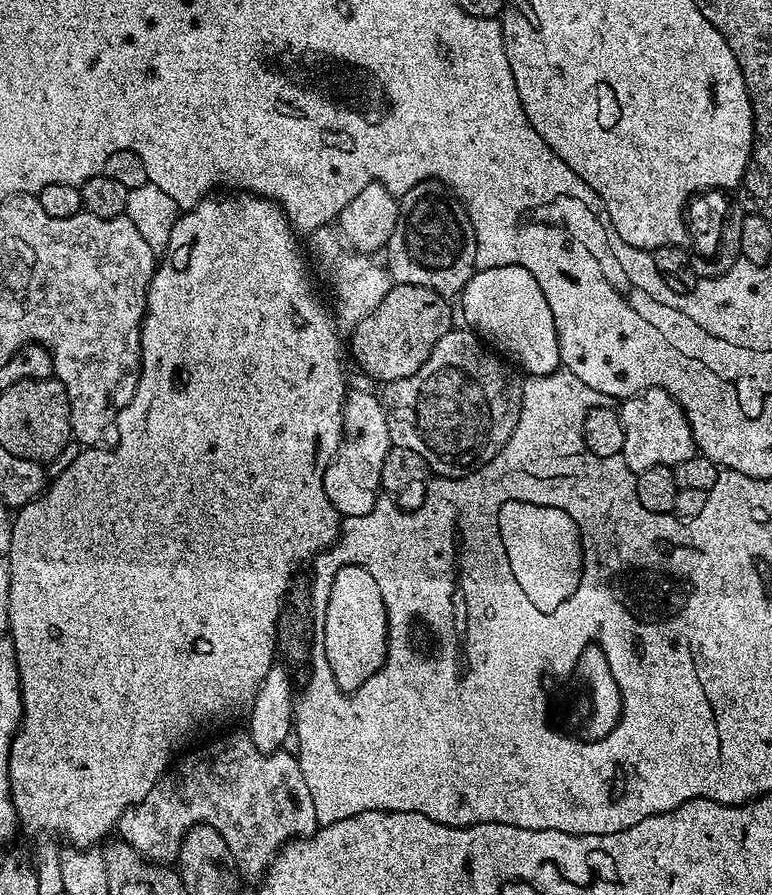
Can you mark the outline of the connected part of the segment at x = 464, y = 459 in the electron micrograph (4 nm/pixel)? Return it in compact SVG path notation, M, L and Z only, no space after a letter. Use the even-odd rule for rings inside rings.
M453 327L438 341L438 346L430 350L430 358L426 358L426 362L422 362L422 366L418 366L410 378L390 380L383 385L386 426L393 445L414 450L414 454L419 454L437 477L469 476L490 462L490 458L494 458L502 446L506 446L510 434L514 434L518 414L522 410L521 381L516 381L499 359L503 360L495 351L485 347L475 332Z

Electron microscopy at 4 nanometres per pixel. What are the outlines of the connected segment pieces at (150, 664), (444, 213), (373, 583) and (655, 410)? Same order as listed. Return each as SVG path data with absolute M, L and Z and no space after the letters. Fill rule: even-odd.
M224 194L221 200L212 199L205 198L201 200L198 206L187 209L177 219L176 225L172 227L170 232L167 249L159 257L156 273L153 274L148 287L148 311L140 331L140 381L134 390L134 398L131 403L120 411L118 439L115 441L114 447L111 450L80 450L80 453L57 474L56 481L53 484L51 481L47 485L46 494L33 500L31 504L25 504L23 508L15 513L12 522L7 635L12 641L14 654L18 658L20 693L22 694L22 706L24 707L24 713L20 719L20 729L16 731L16 736L12 740L10 758L8 759L12 805L16 811L19 827L23 831L25 828L28 832L65 832L68 835L67 843L78 848L91 848L99 845L109 835L107 832L111 828L113 831L119 825L124 811L127 808L132 808L135 804L140 804L142 798L146 798L146 794L150 794L150 790L160 781L161 776L169 771L174 758L179 757L182 750L187 749L193 743L191 740L200 731L208 732L215 724L220 724L223 720L230 719L231 716L241 715L240 717L243 717L251 709L254 698L258 694L258 686L262 682L262 678L266 678L266 670L272 668L278 656L276 623L278 622L278 614L284 601L284 595L288 589L288 583L292 581L293 576L297 575L299 568L296 567L303 560L309 559L308 561L311 561L319 556L324 549L336 543L336 537L340 535L342 517L333 504L333 497L328 496L327 490L324 489L324 471L327 470L328 463L332 459L334 461L337 459L341 443L346 436L344 402L349 388L347 382L344 381L345 341L344 344L340 341L339 334L341 335L341 333L338 331L333 313L330 311L329 305L327 308L320 301L320 296L316 293L311 278L308 277L308 268L310 272L309 261L302 251L301 241L300 244L296 241L298 239L297 233L292 225L288 223L288 216L280 209L280 205L275 204L273 200L264 199L263 196L253 196L251 194Z
M423 180L418 182L418 186L410 189L405 196L399 197L398 203L400 217L394 226L394 234L390 234L386 245L388 275L397 284L426 286L445 298L452 298L463 292L466 282L470 282L473 272L477 271L476 235L468 212L460 203L460 199L454 196L451 190L440 181Z
M344 566L328 585L326 608L322 610L322 644L331 665L331 676L341 690L354 690L376 674L385 661L384 627L388 626L385 602L378 582L360 566Z
M647 388L638 394L623 397L618 411L622 418L622 455L626 466L639 473L650 466L666 466L673 469L686 458L697 455L694 434L684 413L684 407L666 390Z

